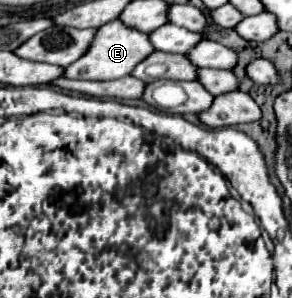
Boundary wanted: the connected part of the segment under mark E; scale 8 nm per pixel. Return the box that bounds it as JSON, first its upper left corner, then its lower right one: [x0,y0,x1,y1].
[63,20,153,80]

